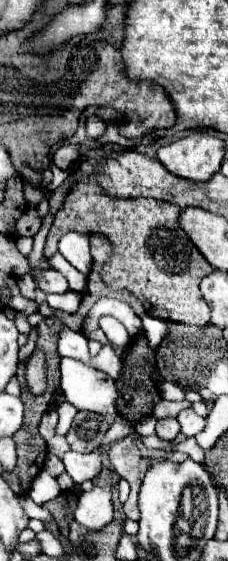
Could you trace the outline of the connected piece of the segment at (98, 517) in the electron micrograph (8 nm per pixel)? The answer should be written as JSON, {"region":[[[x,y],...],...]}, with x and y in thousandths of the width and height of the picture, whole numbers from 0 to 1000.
{"region":[[[412,866],[395,877],[346,881],[325,925],[395,945],[439,945],[491,930],[491,913],[491,873]]]}

